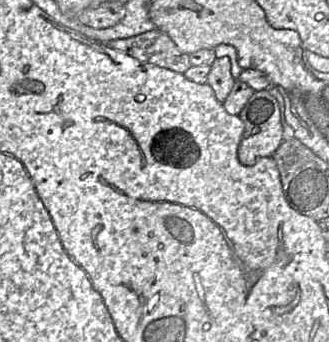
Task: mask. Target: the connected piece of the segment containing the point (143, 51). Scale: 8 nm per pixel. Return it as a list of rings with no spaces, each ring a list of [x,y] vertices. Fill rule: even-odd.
[[[153,29],[129,38],[115,39],[110,47],[137,60],[185,73],[191,67],[189,54],[182,52],[163,31]]]

